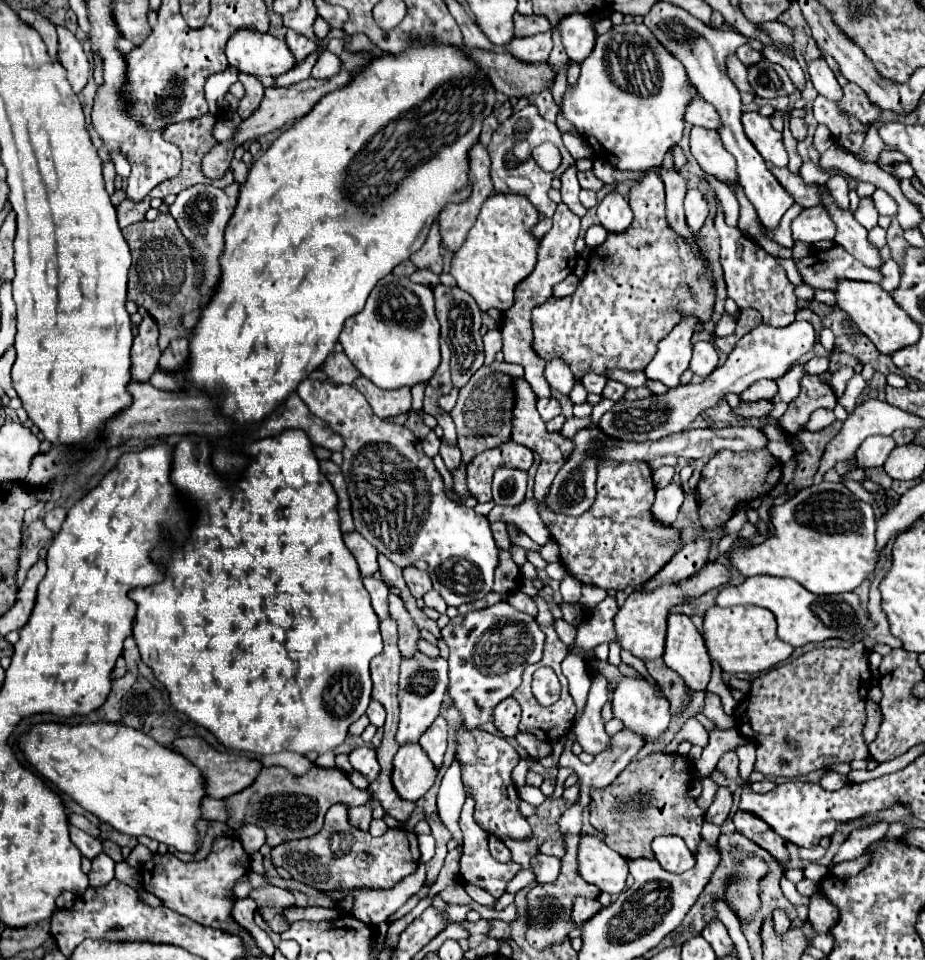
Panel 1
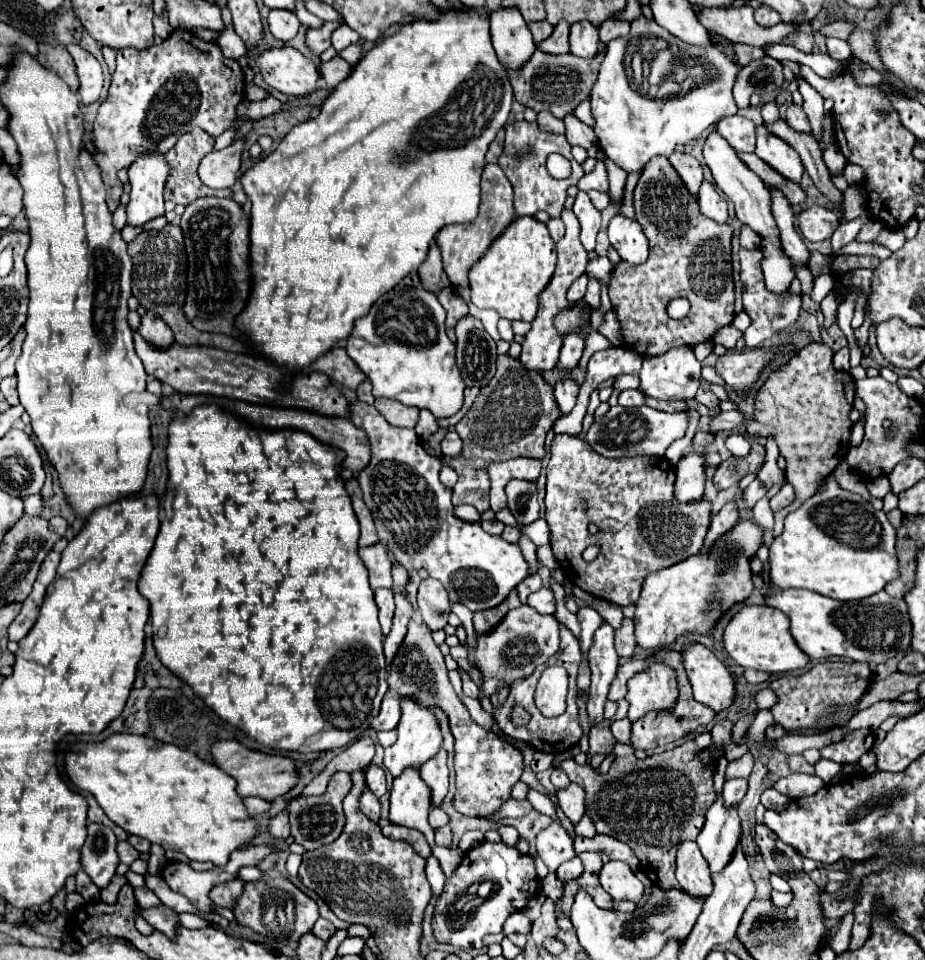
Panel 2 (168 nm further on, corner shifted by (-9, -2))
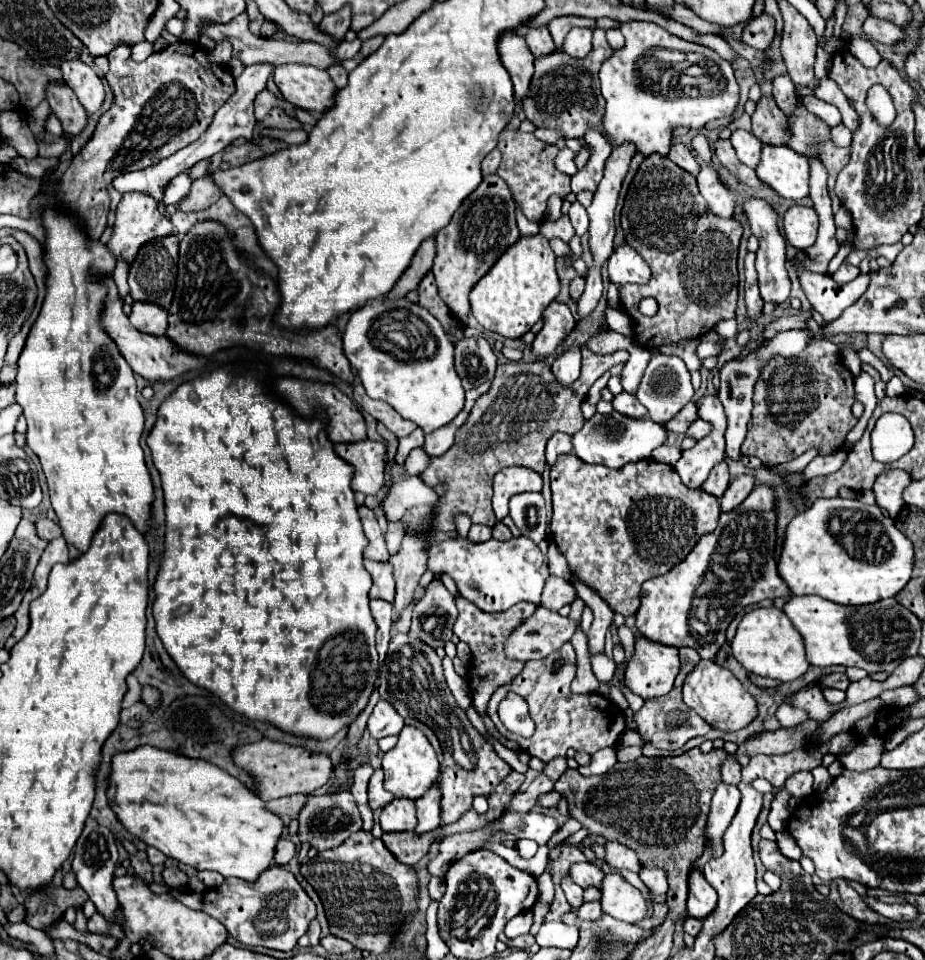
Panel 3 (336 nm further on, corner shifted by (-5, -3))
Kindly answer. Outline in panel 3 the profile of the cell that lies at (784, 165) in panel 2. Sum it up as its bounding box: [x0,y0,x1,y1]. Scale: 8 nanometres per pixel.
[757,145,809,201]

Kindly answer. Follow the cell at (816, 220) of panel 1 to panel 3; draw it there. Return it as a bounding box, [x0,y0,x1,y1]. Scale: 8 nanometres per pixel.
[783,205,817,249]

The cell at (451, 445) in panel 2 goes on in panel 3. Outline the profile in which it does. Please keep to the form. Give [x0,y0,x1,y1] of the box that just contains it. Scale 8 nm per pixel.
[423,411,469,457]

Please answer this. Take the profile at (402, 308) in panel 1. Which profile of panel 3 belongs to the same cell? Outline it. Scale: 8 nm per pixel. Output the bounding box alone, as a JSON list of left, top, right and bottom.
[343,299,465,433]

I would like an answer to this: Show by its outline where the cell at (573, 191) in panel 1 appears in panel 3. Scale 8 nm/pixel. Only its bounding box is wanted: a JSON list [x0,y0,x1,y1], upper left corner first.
[569,201,589,237]

